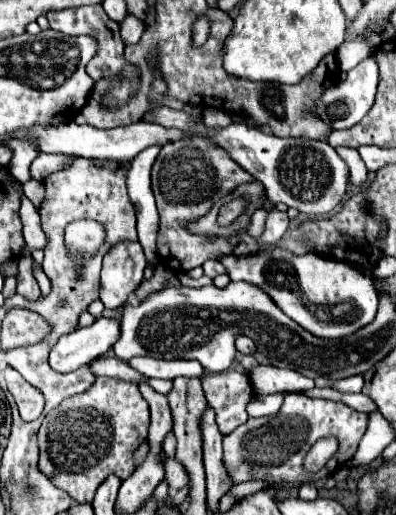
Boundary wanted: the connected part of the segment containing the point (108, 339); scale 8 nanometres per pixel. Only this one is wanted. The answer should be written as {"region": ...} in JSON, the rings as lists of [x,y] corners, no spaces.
{"region":[[[96,319],[90,327],[66,333],[58,339],[58,343],[54,345],[54,349],[50,351],[50,367],[58,373],[68,373],[68,371],[76,371],[78,367],[88,365],[92,359],[102,357],[118,339],[118,321],[116,319]]]}

